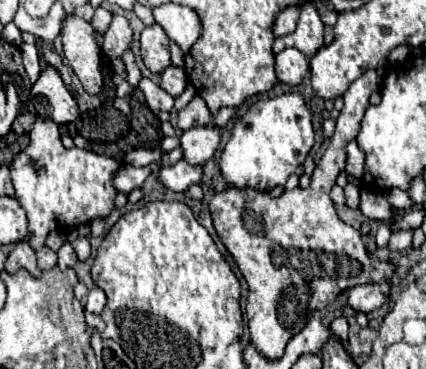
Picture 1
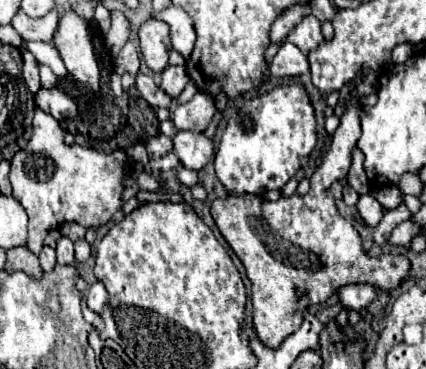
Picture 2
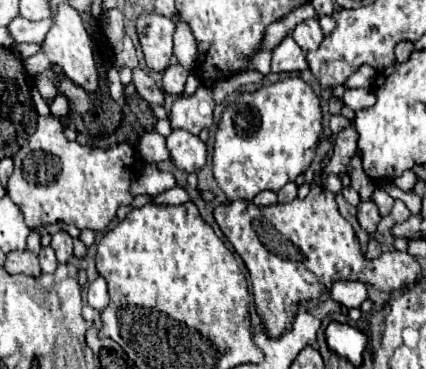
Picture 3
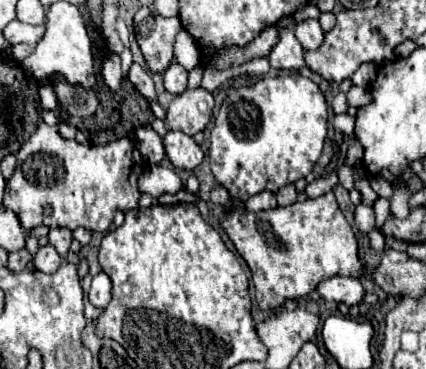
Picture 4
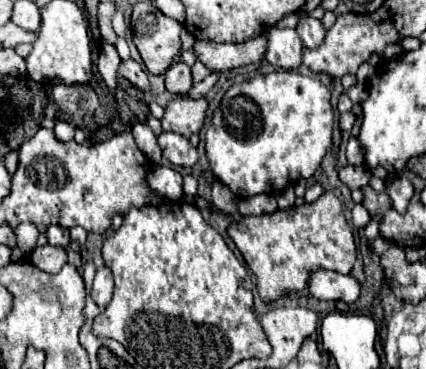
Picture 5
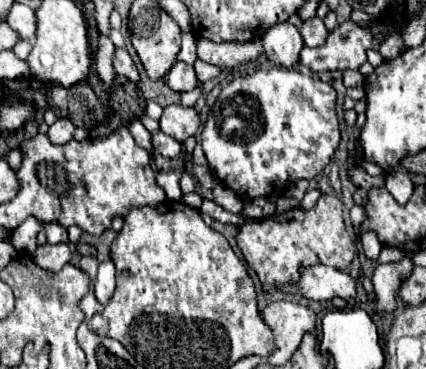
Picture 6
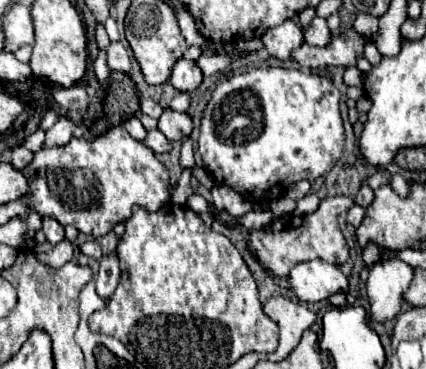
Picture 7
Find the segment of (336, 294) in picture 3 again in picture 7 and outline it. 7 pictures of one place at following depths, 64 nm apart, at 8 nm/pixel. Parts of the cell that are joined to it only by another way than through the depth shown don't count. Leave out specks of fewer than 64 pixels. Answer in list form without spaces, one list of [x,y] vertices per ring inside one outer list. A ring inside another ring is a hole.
[[[324,260],[302,262],[292,268],[290,286],[302,302],[320,302],[338,292],[348,294],[348,278],[338,266]]]

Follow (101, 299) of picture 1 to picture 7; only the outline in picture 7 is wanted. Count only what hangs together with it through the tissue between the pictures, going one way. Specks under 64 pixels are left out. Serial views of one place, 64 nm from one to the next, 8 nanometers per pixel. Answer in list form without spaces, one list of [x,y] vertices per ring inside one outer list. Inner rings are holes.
[[[112,252],[110,256],[104,256],[100,260],[100,270],[96,276],[96,292],[102,300],[108,300],[116,286],[118,286],[118,278],[120,278],[120,268],[118,268],[118,256],[116,252]]]

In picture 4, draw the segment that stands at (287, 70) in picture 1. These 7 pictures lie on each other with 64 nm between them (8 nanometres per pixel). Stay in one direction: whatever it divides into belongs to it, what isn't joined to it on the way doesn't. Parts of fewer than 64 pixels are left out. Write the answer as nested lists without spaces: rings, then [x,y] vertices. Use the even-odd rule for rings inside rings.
[[[292,28],[280,30],[280,40],[270,52],[270,66],[276,70],[300,70],[306,66],[304,48],[294,36]]]

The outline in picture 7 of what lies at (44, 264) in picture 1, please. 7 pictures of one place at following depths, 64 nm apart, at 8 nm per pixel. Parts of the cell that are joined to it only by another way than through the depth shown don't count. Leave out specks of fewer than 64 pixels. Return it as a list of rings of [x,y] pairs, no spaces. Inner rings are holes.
[[[62,240],[62,242],[54,244],[54,246],[48,244],[48,242],[44,242],[44,244],[38,244],[34,248],[34,254],[36,254],[36,258],[42,264],[46,264],[50,268],[62,268],[66,262],[72,260],[74,246],[68,240]]]

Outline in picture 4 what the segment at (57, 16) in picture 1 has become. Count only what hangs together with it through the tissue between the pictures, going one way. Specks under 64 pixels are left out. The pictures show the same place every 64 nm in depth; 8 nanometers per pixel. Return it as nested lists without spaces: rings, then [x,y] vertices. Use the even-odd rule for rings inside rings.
[[[12,20],[2,32],[10,44],[20,44],[20,42],[38,44],[40,36],[44,36],[44,24],[32,26],[32,24],[20,24],[20,20]]]

